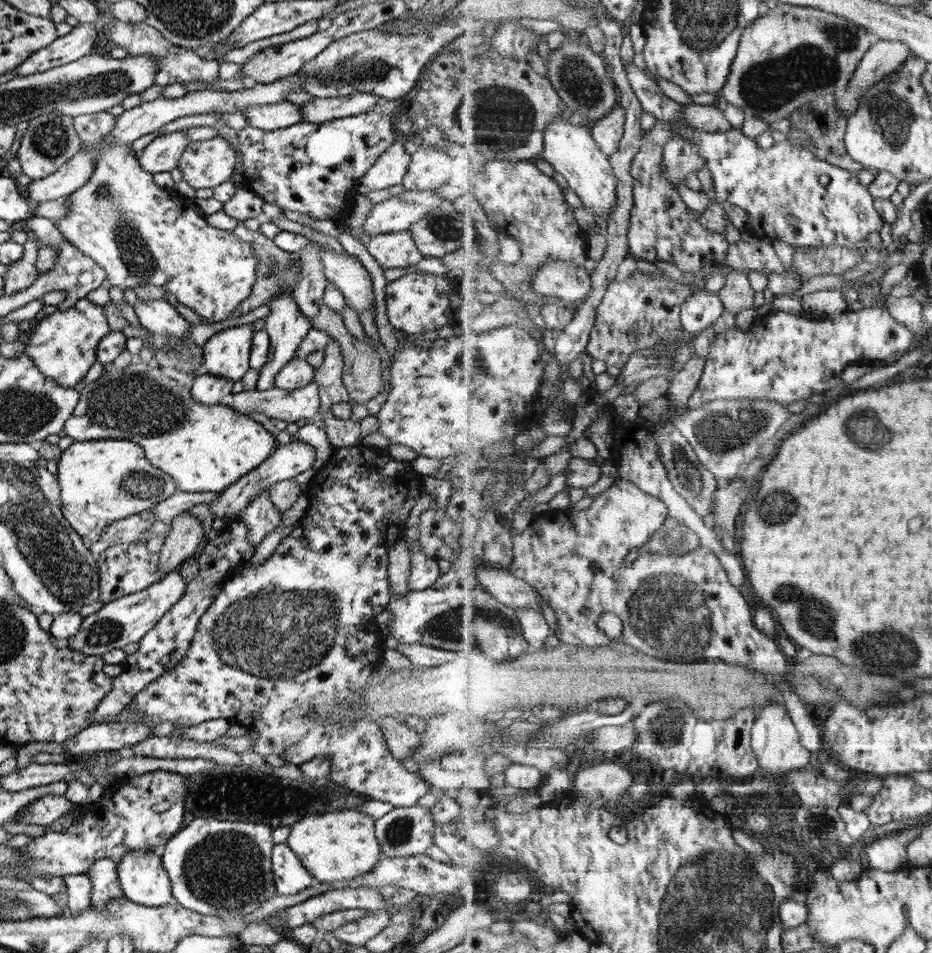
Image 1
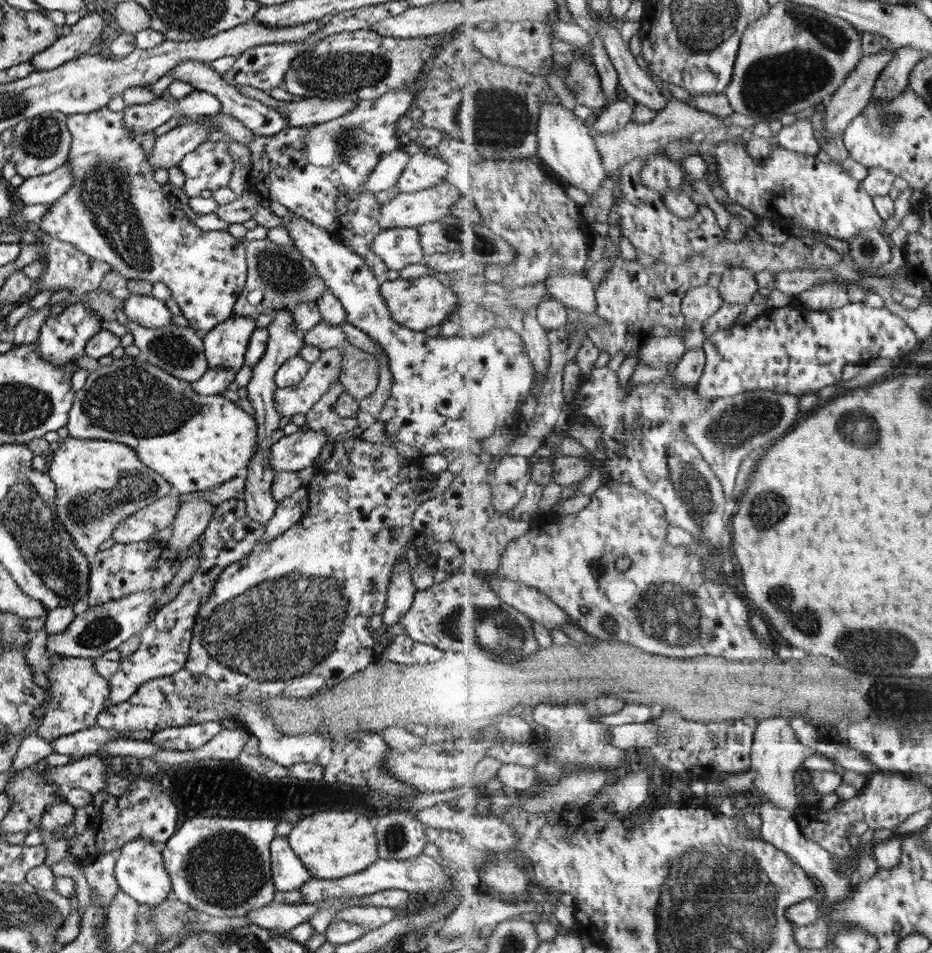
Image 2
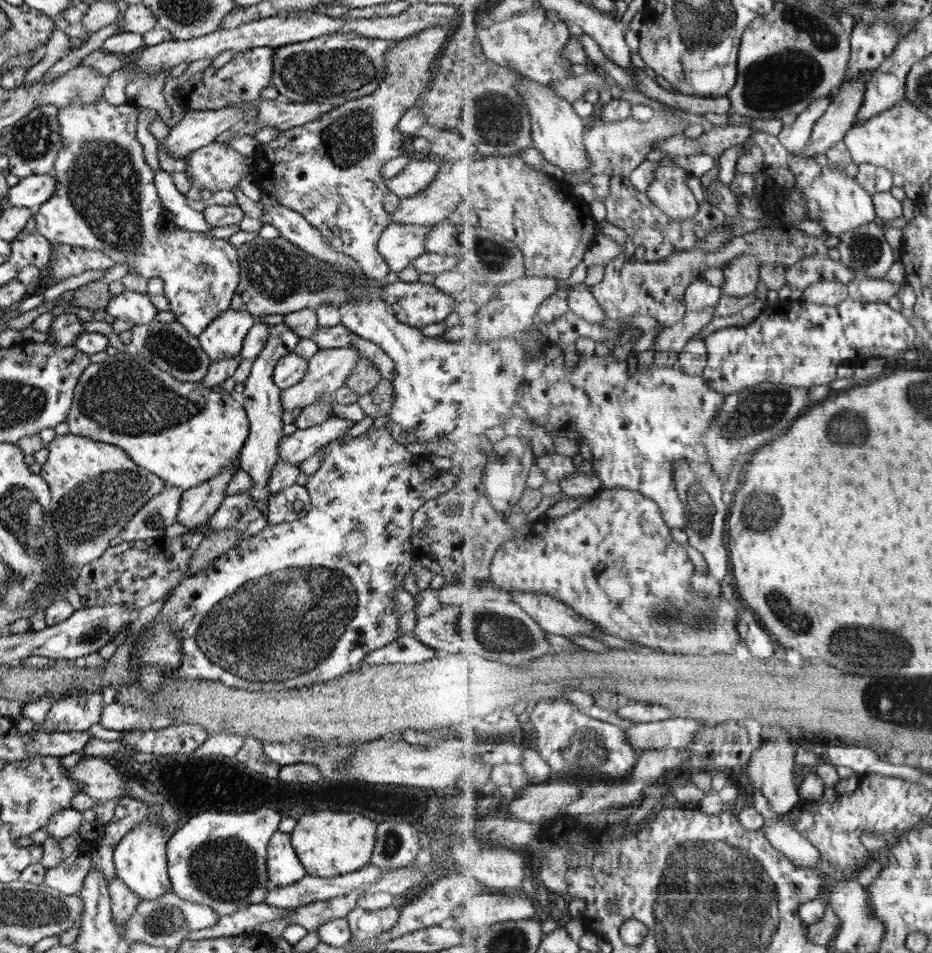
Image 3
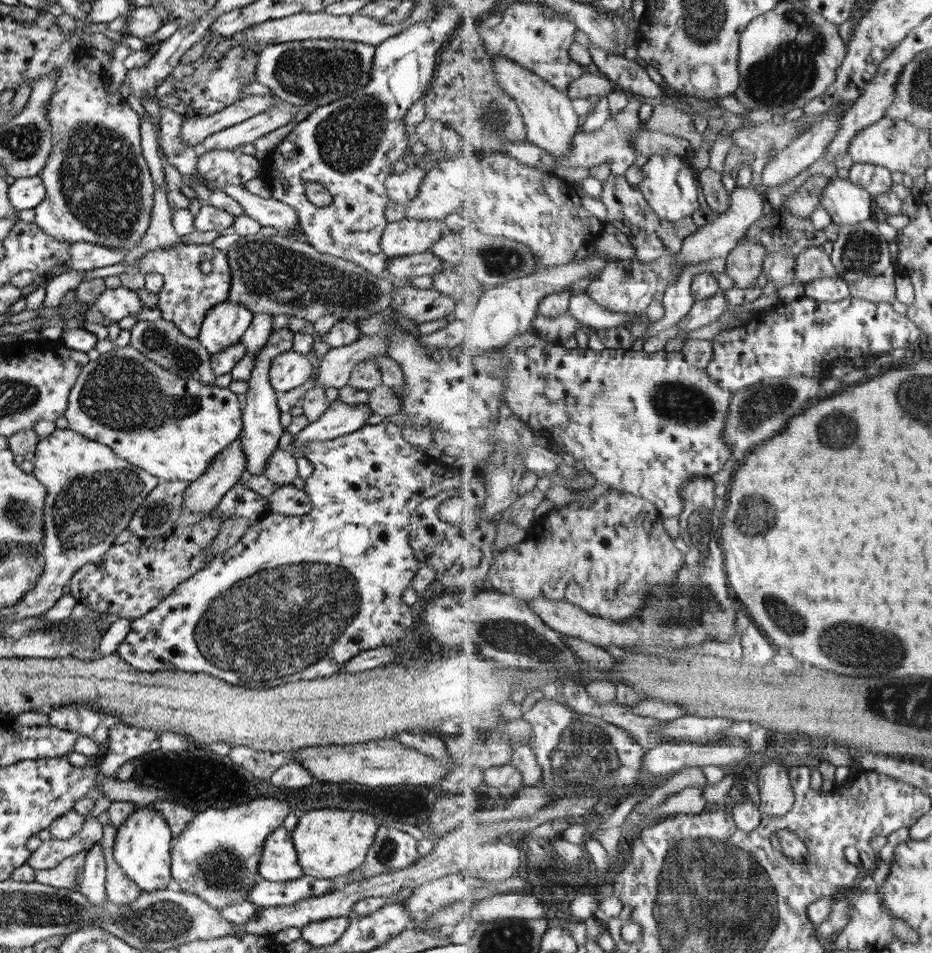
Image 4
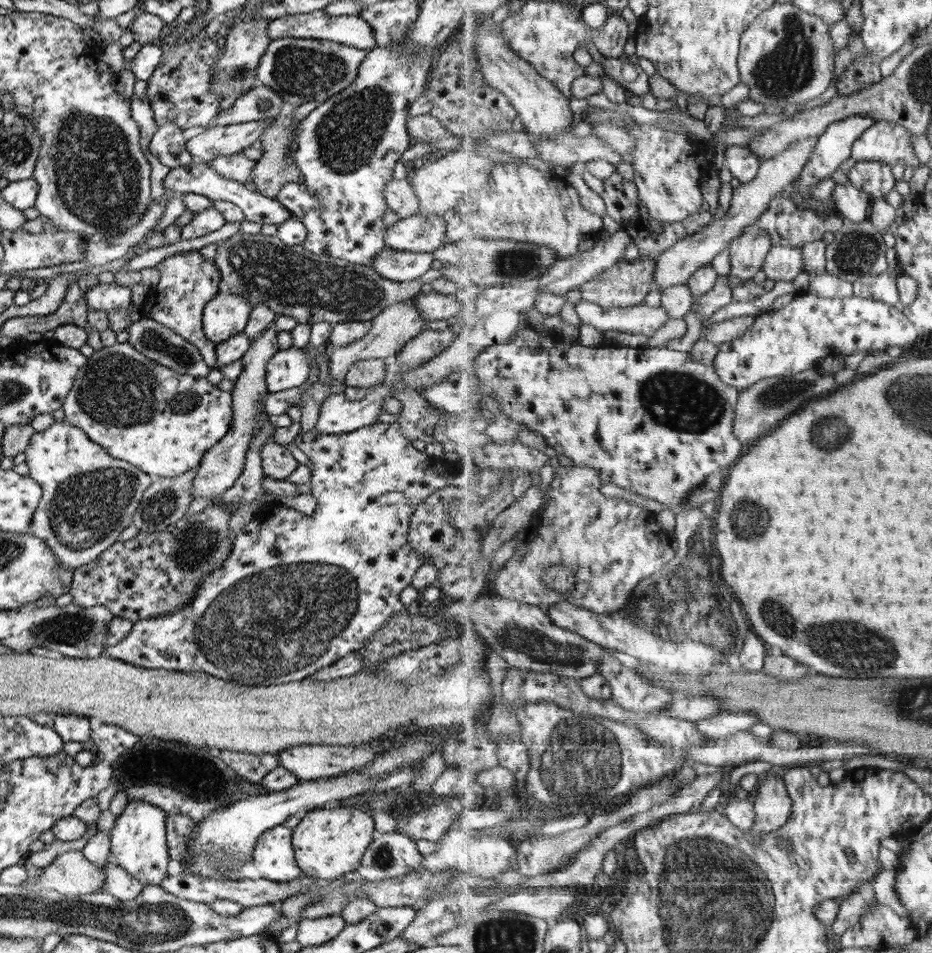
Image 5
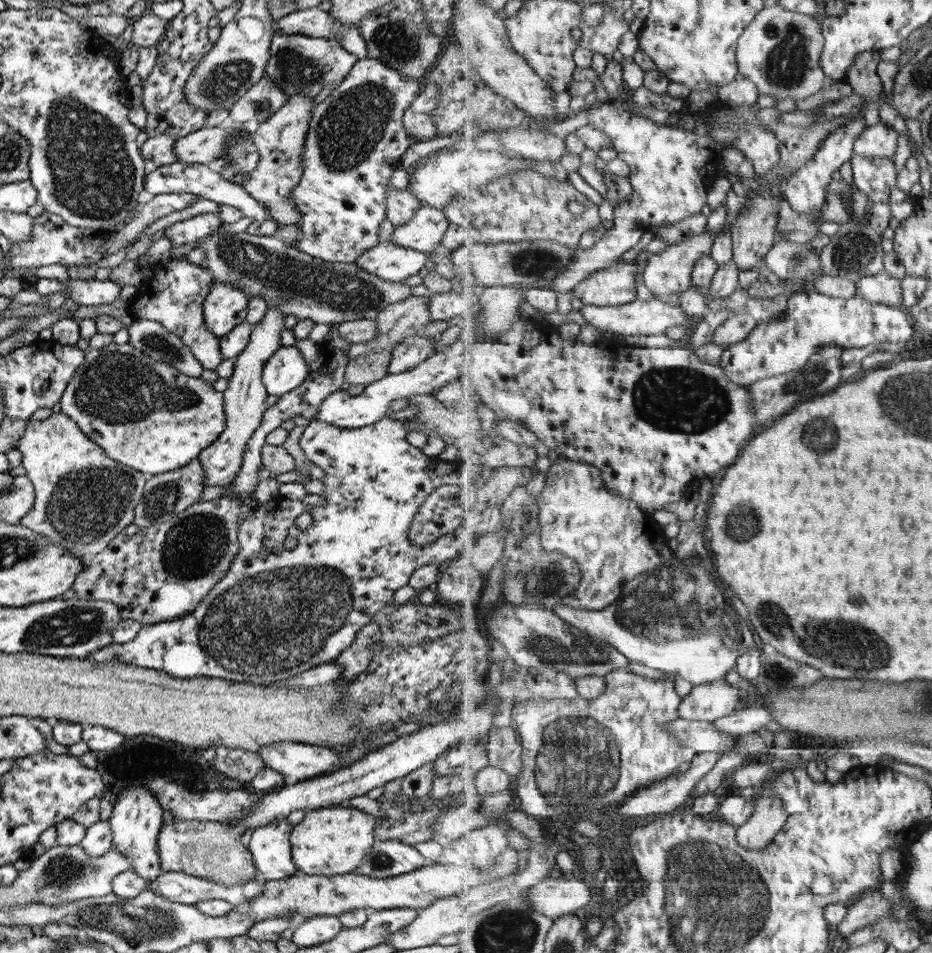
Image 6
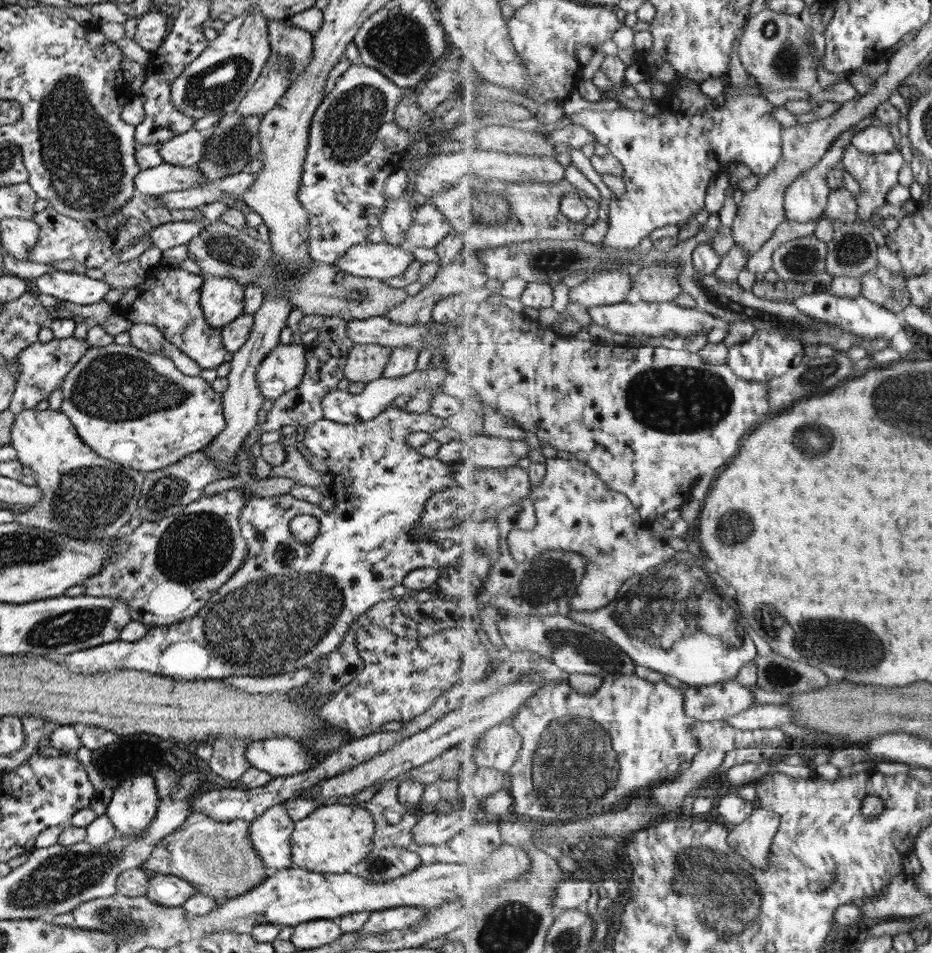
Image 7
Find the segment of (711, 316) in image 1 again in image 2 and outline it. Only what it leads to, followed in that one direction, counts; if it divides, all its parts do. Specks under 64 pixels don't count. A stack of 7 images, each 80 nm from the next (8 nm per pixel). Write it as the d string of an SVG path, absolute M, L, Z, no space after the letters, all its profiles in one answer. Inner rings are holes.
M708 285L691 287L682 300L682 309L686 314L686 324L691 328L703 326L703 322L715 314L719 308L725 307L725 300L719 288Z

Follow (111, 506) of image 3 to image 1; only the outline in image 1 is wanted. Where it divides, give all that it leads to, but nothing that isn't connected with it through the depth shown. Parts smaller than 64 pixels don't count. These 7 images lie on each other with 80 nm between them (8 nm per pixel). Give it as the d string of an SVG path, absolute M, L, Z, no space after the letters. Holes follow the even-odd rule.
M115 438L94 441L73 441L58 456L55 478L59 487L60 511L70 527L80 536L87 547L100 540L102 530L111 522L151 509L158 502L177 492L176 484L163 471L150 465L141 446L128 440Z

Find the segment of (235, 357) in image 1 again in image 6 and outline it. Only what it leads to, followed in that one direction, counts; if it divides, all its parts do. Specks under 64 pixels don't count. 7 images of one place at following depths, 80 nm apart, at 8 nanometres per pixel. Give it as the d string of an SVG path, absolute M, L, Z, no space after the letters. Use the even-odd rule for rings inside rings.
M211 281L202 302L205 326L217 338L226 335L234 326L245 321L248 297L234 286Z

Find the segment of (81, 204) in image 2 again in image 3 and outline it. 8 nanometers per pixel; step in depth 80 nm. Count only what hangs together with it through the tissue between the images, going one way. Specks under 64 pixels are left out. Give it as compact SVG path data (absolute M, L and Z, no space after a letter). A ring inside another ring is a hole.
M99 97L92 103L84 105L65 105L57 109L57 123L61 125L61 148L57 152L57 158L53 162L52 176L57 181L55 192L51 198L45 200L41 206L35 209L35 228L36 231L44 236L48 241L53 244L68 244L71 246L80 246L83 249L95 249L101 254L107 256L109 260L115 265L125 263L129 273L135 276L142 277L144 280L151 278L159 278L163 281L163 296L171 303L169 312L173 314L174 319L185 327L185 330L191 335L198 335L215 316L225 312L230 308L230 300L235 292L237 283L239 282L239 257L237 257L236 248L229 245L225 239L207 239L199 232L189 232L188 230L181 230L180 228L173 227L172 230L162 230L159 221L163 221L161 212L163 205L157 195L153 185L154 173L150 170L149 166L145 163L143 152L137 138L135 137L137 120L135 116L136 109L132 104L123 104L113 106L108 104L103 97Z

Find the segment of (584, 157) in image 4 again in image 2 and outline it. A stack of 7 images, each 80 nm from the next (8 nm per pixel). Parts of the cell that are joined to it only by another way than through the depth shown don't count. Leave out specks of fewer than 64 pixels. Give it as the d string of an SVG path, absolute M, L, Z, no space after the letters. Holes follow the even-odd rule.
M672 97L668 105L659 111L657 116L647 124L637 124L631 120L623 130L609 132L609 134L599 134L595 136L595 145L597 151L601 153L603 167L609 174L615 172L620 167L625 167L635 159L649 159L651 156L661 153L670 143L675 143L683 138L691 137L691 134L697 131L703 131L705 134L713 130L731 130L732 127L724 127L722 121L719 121L715 115L699 110L694 106L689 106L687 102L680 101Z

